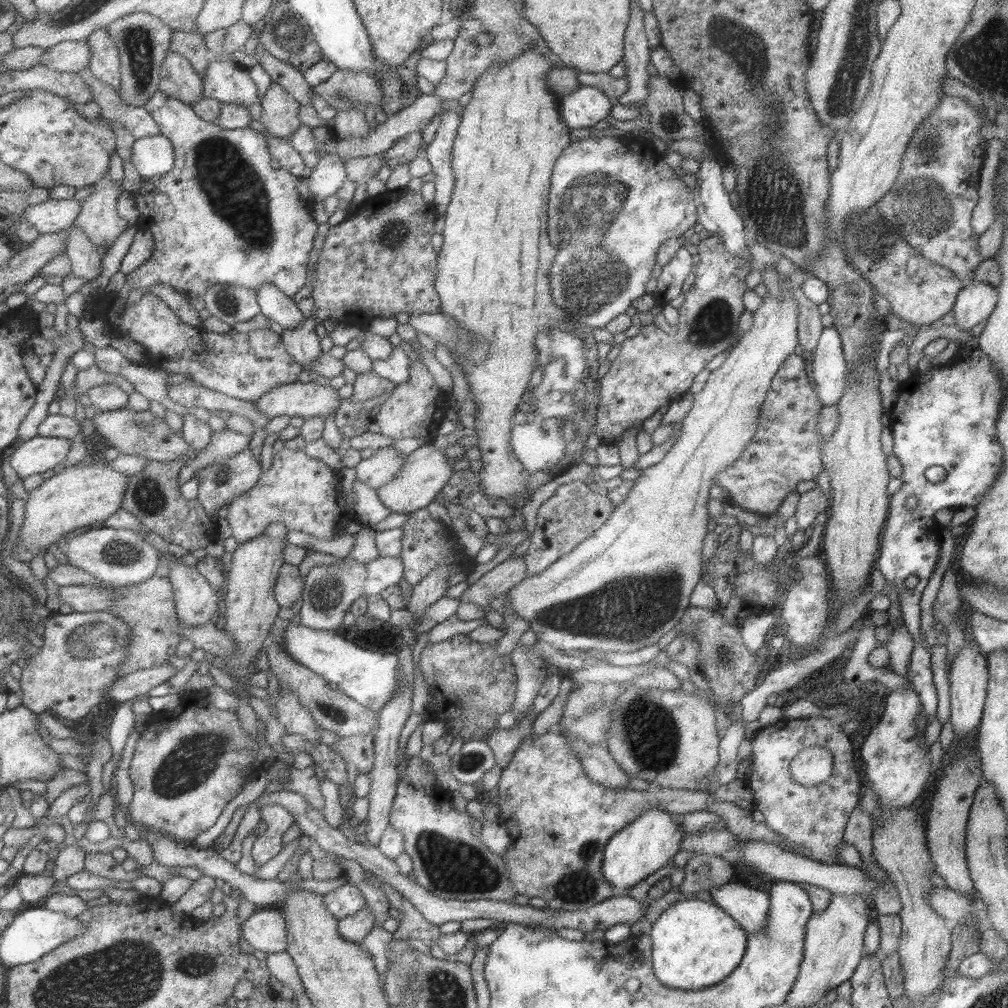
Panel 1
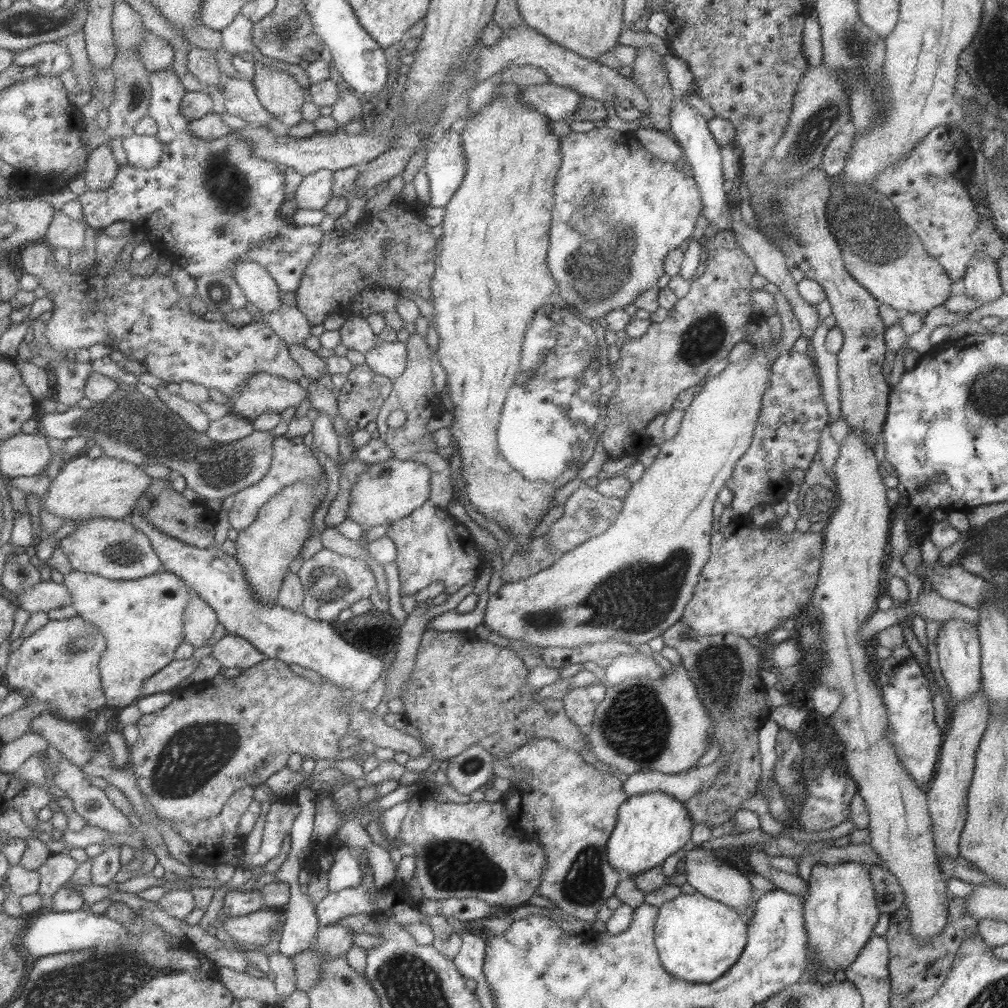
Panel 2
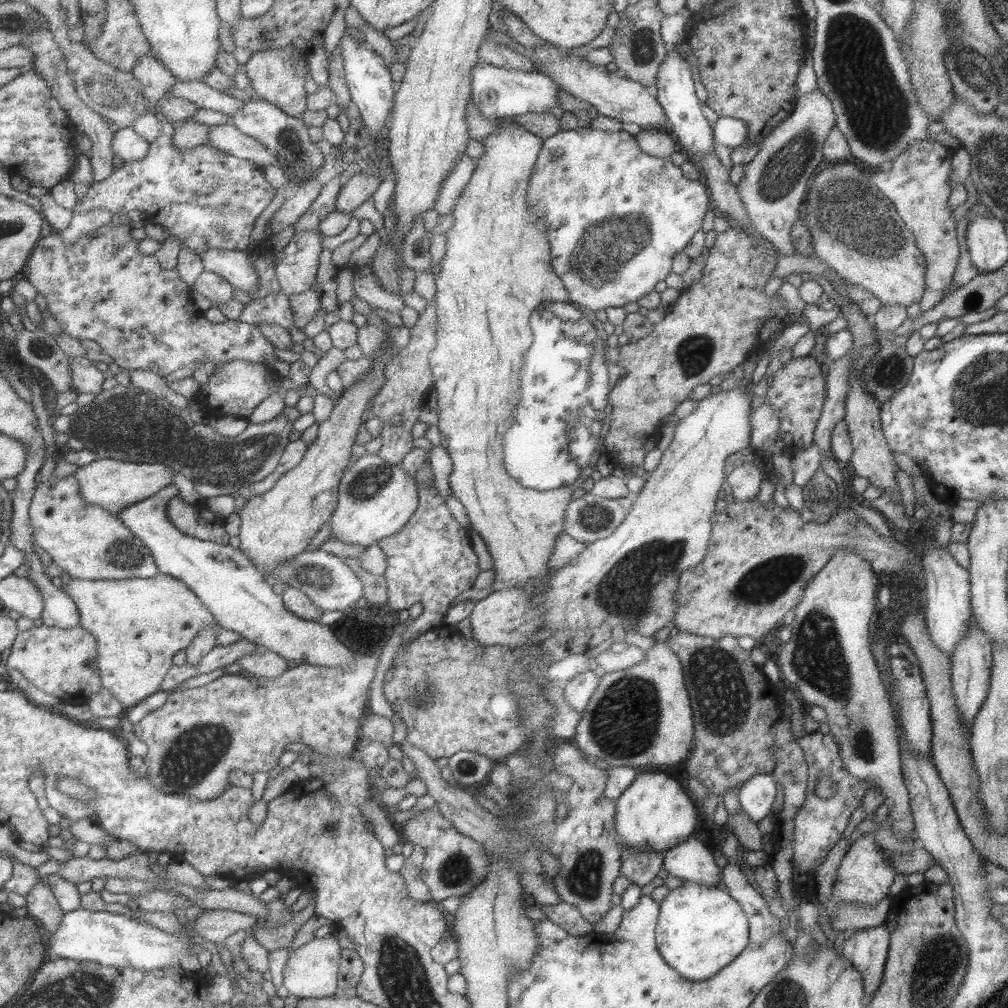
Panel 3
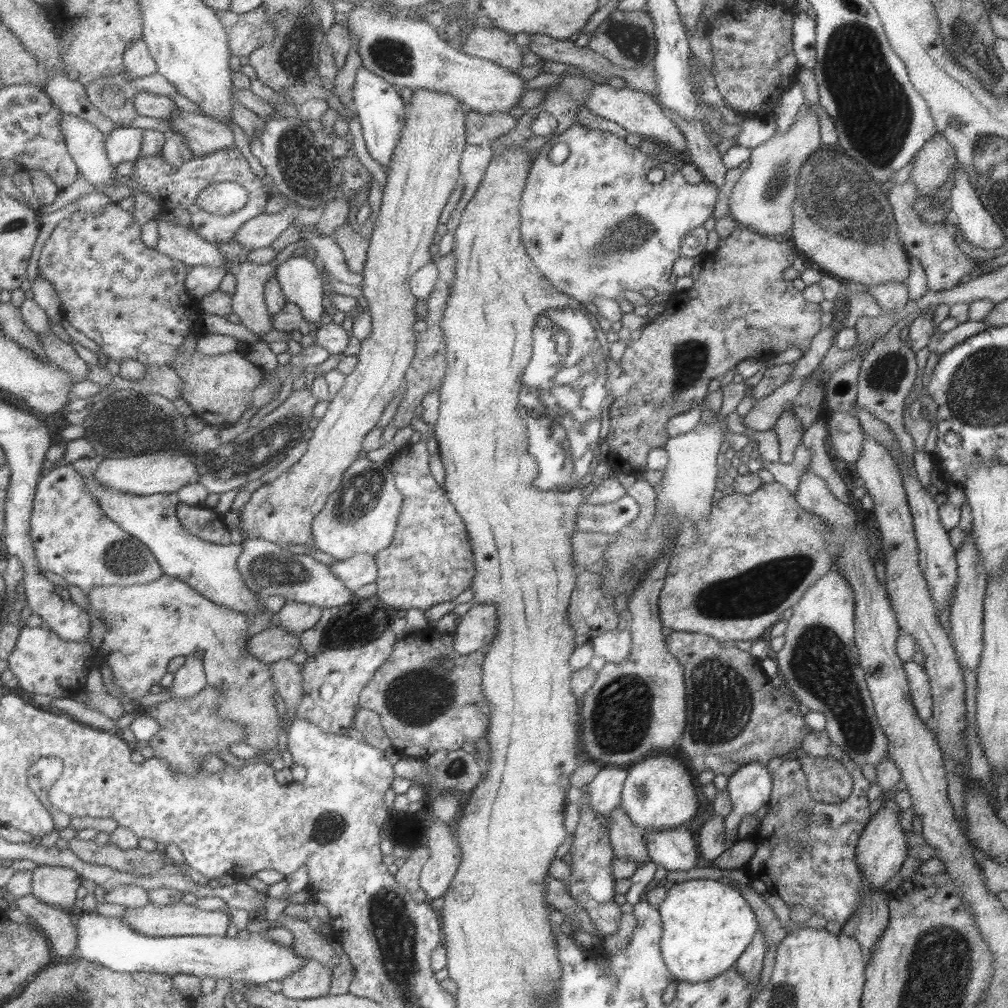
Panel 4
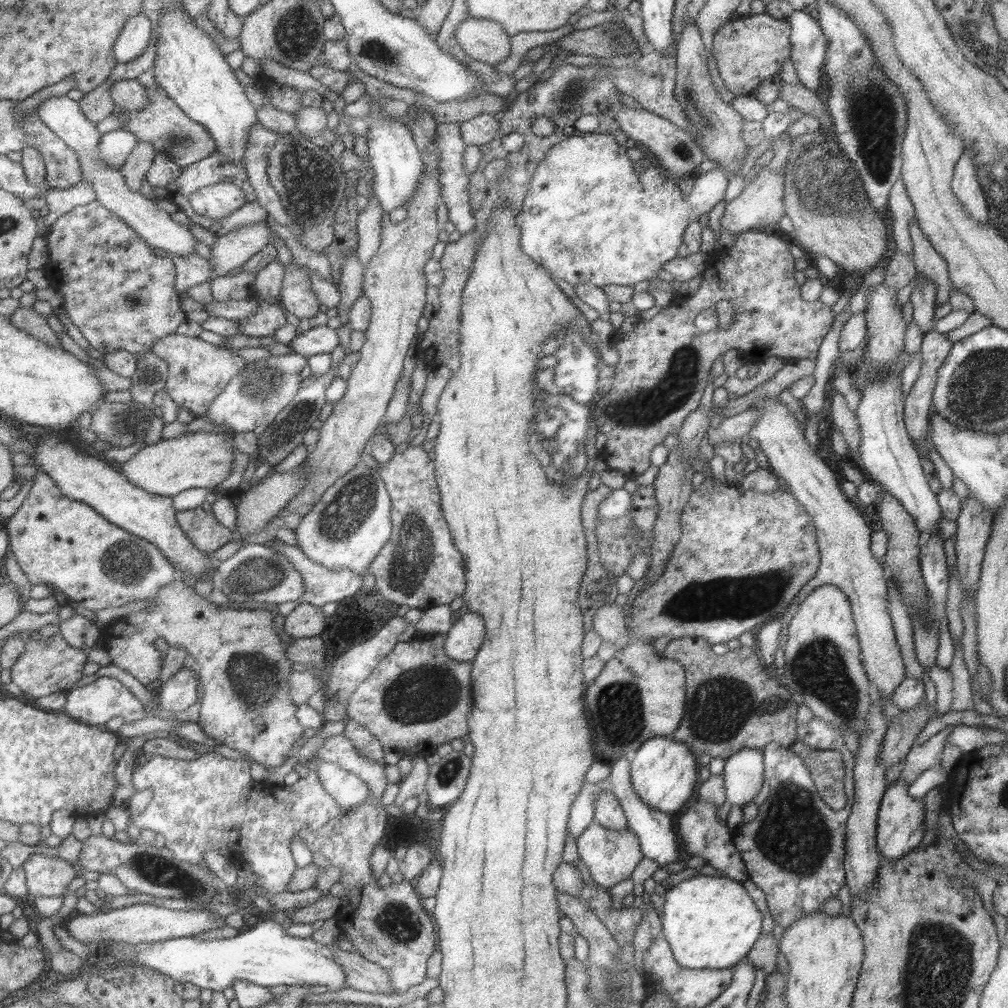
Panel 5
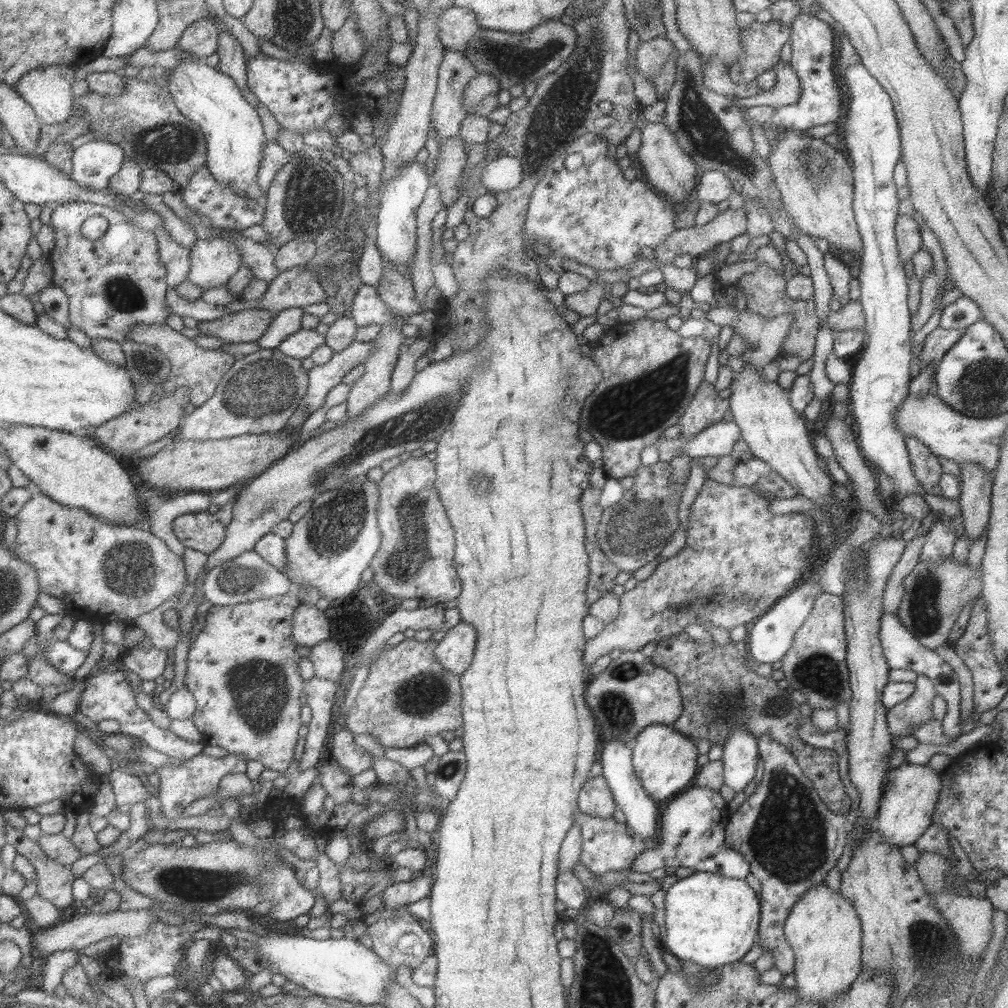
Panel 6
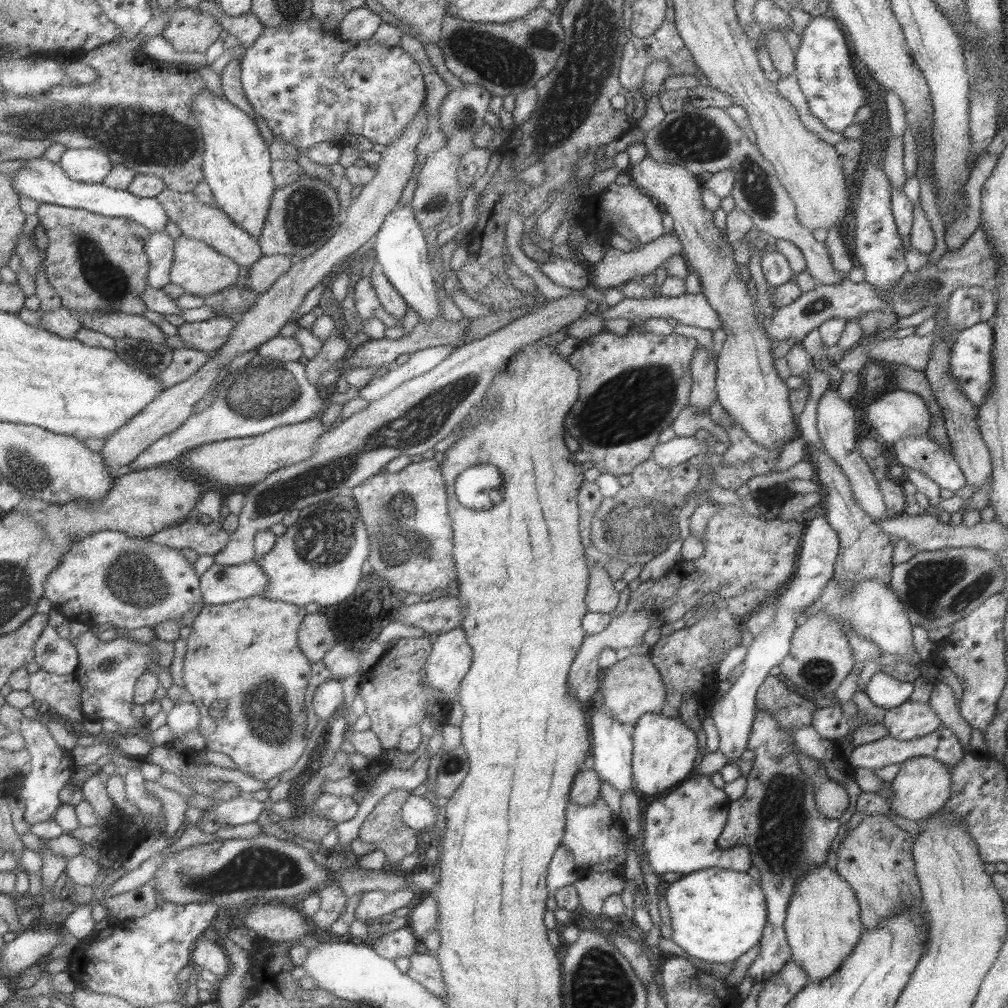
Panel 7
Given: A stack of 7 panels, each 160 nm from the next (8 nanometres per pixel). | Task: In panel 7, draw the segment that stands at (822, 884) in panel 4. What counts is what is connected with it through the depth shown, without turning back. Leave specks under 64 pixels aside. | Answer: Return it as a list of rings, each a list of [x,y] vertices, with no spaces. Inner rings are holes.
[[[759,709],[755,712],[752,724],[747,750],[753,752],[754,756],[750,771],[744,776],[745,791],[738,800],[729,802],[725,826],[716,843],[723,850],[735,845],[747,846],[751,866],[757,868],[760,874],[759,884],[766,902],[766,921],[760,942],[757,943],[759,953],[746,970],[746,976],[757,982],[776,973],[792,958],[784,933],[784,918],[793,885],[806,870],[826,862],[831,840],[841,822],[845,822],[828,820],[817,811],[812,780],[801,770],[798,756],[791,752],[791,748],[795,748],[798,754],[818,761],[826,776],[846,790],[849,808],[845,814],[852,816],[857,812],[856,801],[861,790],[854,781],[854,768],[849,766],[838,743],[821,738],[815,728],[805,726],[799,730],[781,730],[775,719]]]

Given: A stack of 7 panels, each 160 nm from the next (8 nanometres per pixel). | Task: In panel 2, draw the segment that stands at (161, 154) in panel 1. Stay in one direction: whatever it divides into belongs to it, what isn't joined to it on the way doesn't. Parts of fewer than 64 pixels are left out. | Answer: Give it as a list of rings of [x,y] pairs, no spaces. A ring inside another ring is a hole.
[[[132,134],[122,140],[127,159],[136,168],[152,169],[160,162],[163,145],[154,136]]]

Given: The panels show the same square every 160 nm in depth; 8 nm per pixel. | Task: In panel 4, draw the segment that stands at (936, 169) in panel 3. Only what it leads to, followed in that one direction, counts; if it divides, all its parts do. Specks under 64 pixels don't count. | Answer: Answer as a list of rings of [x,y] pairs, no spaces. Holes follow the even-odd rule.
[[[908,179],[903,184],[896,185],[893,182],[886,188],[885,195],[893,210],[894,222],[897,224],[897,237],[903,244],[904,253],[911,258],[917,258],[926,277],[926,286],[930,291],[949,290],[956,285],[959,278],[967,276],[976,262],[970,260],[957,247],[951,228],[944,226],[943,222],[926,225],[913,209],[913,203],[917,197],[917,188]]]

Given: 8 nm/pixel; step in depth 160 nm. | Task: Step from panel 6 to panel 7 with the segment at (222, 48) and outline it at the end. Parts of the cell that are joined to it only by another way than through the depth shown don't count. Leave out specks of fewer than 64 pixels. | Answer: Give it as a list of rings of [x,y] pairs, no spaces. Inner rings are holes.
[[[232,58],[219,74],[222,94],[229,104],[236,106],[241,112],[244,112],[252,119],[256,115],[256,112],[245,96],[240,81],[240,73],[239,59]]]

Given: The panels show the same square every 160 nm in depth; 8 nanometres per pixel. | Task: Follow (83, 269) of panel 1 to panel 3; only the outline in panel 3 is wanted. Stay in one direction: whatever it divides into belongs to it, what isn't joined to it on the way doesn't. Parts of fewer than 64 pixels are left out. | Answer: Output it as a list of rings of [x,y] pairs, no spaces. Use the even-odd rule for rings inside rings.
[[[30,186],[29,195],[35,199],[39,199],[42,203],[41,212],[44,214],[49,231],[62,233],[71,226],[74,218],[74,212],[70,212],[67,208],[59,206],[53,198],[52,188],[45,186]]]

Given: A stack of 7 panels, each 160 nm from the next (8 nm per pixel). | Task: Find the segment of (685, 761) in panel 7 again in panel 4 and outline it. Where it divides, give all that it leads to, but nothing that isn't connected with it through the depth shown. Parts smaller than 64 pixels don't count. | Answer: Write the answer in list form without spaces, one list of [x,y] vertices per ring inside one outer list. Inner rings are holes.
[[[671,752],[649,753],[627,770],[620,794],[620,808],[643,829],[670,829],[688,823],[697,814],[697,794],[691,773]]]

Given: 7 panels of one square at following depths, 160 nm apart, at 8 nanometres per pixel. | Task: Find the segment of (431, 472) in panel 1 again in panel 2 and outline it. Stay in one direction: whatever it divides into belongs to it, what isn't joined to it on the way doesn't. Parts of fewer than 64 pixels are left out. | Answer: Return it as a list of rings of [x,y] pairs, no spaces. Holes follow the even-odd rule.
[[[393,457],[371,463],[365,472],[356,475],[357,478],[348,491],[346,518],[365,529],[380,524],[390,525],[411,514],[412,510],[428,499],[431,481],[434,479],[423,464],[412,460],[397,460]]]

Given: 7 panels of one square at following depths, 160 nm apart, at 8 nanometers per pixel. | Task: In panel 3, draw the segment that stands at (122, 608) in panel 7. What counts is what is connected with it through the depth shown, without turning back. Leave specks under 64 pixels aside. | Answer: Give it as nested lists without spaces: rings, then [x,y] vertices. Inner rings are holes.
[[[57,472],[44,480],[36,488],[30,508],[35,541],[47,552],[53,563],[67,571],[73,579],[85,580],[123,580],[132,578],[151,578],[159,570],[148,547],[124,522],[104,506],[88,503],[81,494],[81,483],[75,473],[65,478],[57,478]]]

